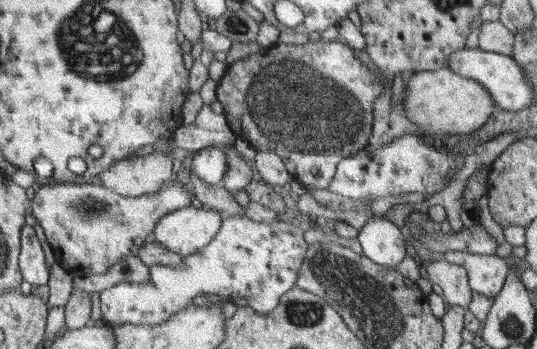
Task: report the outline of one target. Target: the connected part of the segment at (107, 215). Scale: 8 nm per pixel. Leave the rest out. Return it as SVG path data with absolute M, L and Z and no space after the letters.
M98 180L88 183L72 182L45 182L35 193L31 201L32 214L44 230L48 243L54 249L58 260L66 262L69 271L75 273L102 274L110 266L118 264L122 257L136 256L141 247L153 242L154 230L157 229L159 219L173 211L190 205L190 194L182 188L179 181L173 181L168 188L162 187L160 191L152 194L130 197L104 187Z

